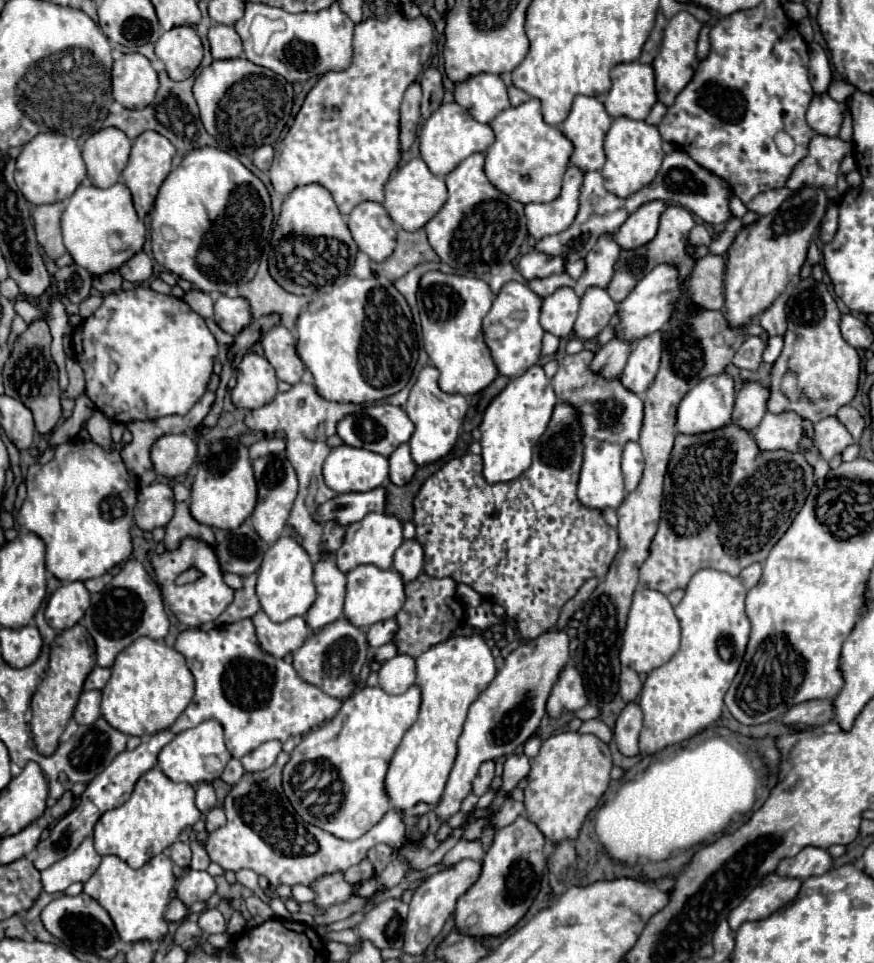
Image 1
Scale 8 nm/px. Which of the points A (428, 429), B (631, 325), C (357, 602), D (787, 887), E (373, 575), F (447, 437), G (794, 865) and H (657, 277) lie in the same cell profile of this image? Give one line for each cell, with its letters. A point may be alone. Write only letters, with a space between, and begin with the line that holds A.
A F
B H
C E
D
G

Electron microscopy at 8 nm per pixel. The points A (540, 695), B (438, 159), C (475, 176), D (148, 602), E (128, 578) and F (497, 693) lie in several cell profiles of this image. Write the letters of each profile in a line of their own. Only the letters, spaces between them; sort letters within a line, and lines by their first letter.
A F
B
C
D E

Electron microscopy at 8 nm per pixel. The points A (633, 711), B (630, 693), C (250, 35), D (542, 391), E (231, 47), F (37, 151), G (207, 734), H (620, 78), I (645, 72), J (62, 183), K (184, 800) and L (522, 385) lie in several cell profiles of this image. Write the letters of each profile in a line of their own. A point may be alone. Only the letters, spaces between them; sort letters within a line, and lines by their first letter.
A
B
C
D L
E
F J
G
H I
K

